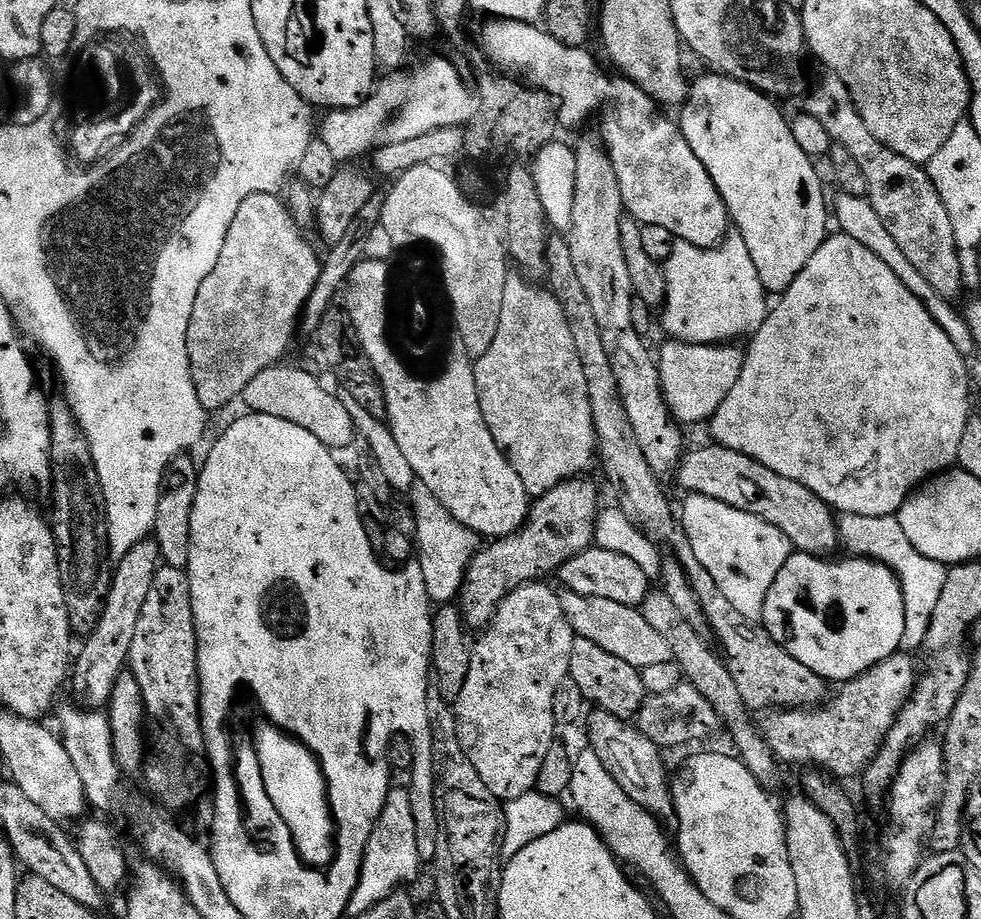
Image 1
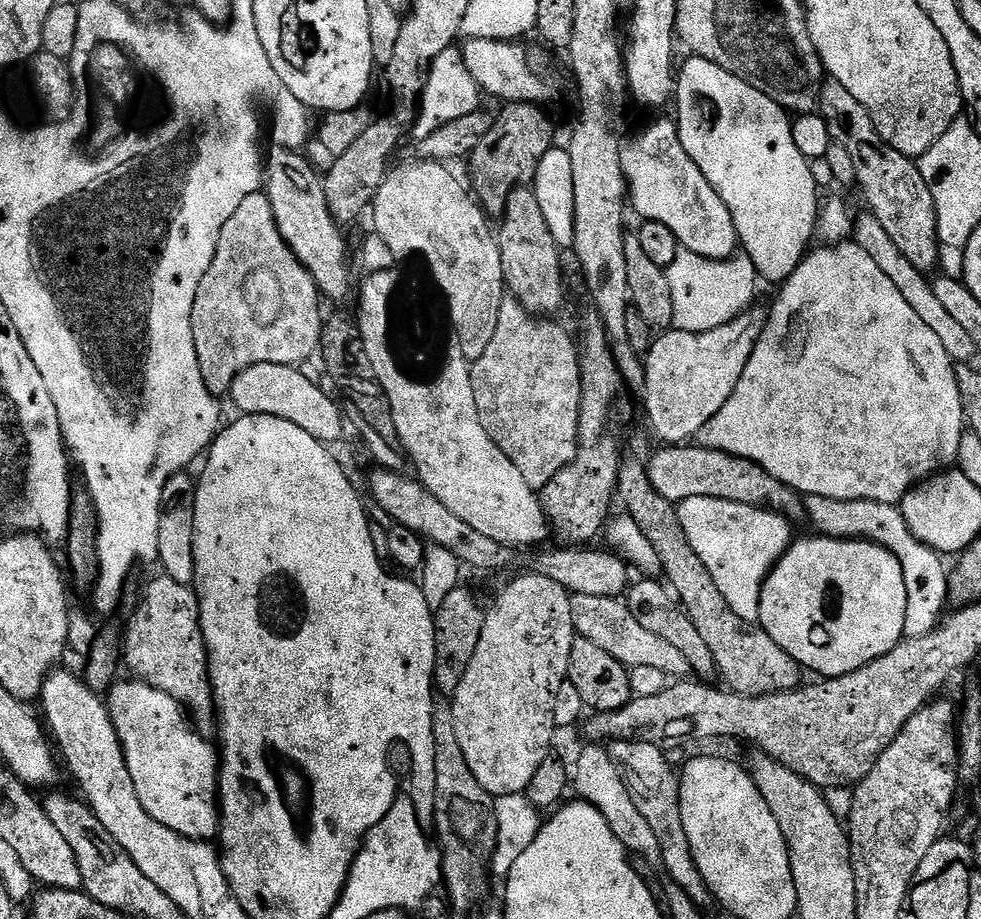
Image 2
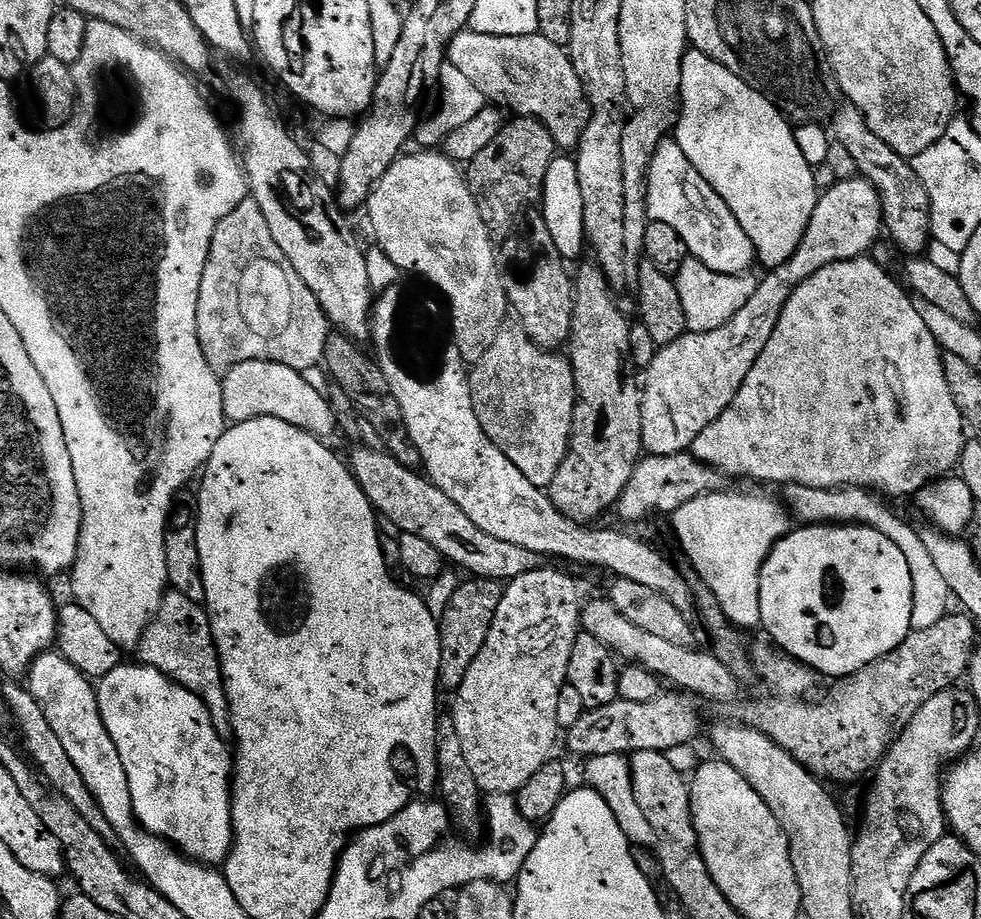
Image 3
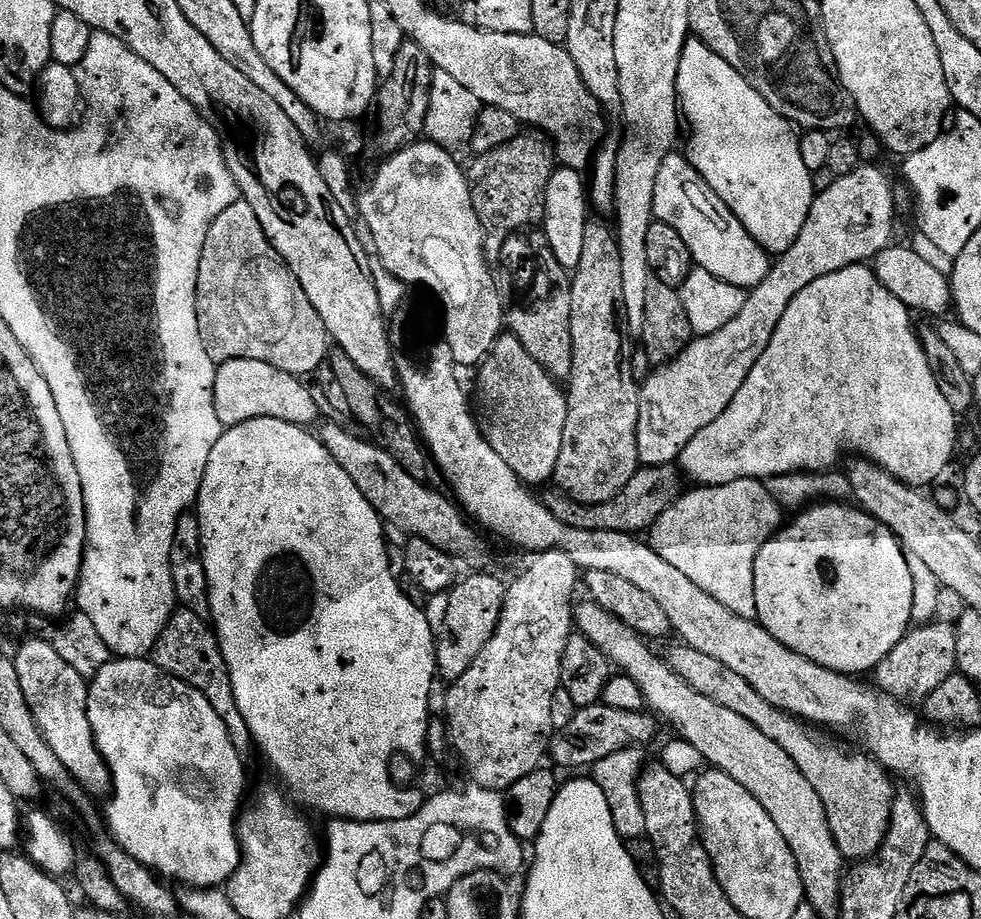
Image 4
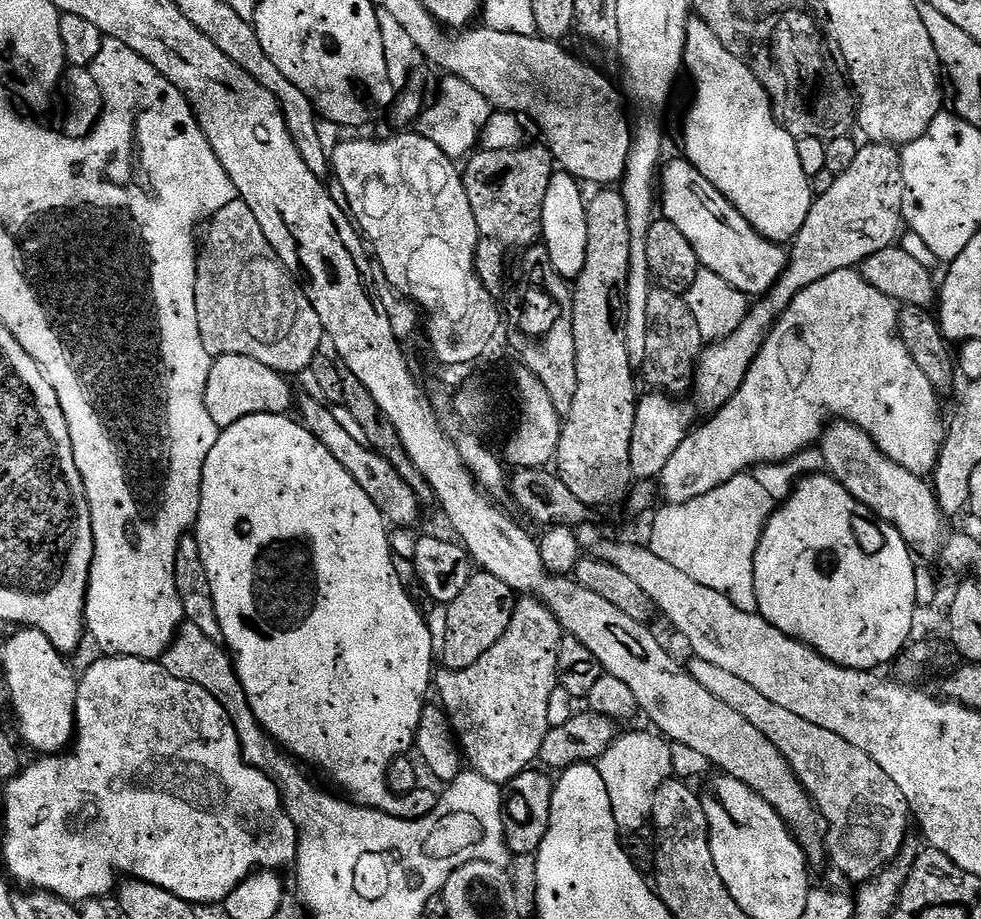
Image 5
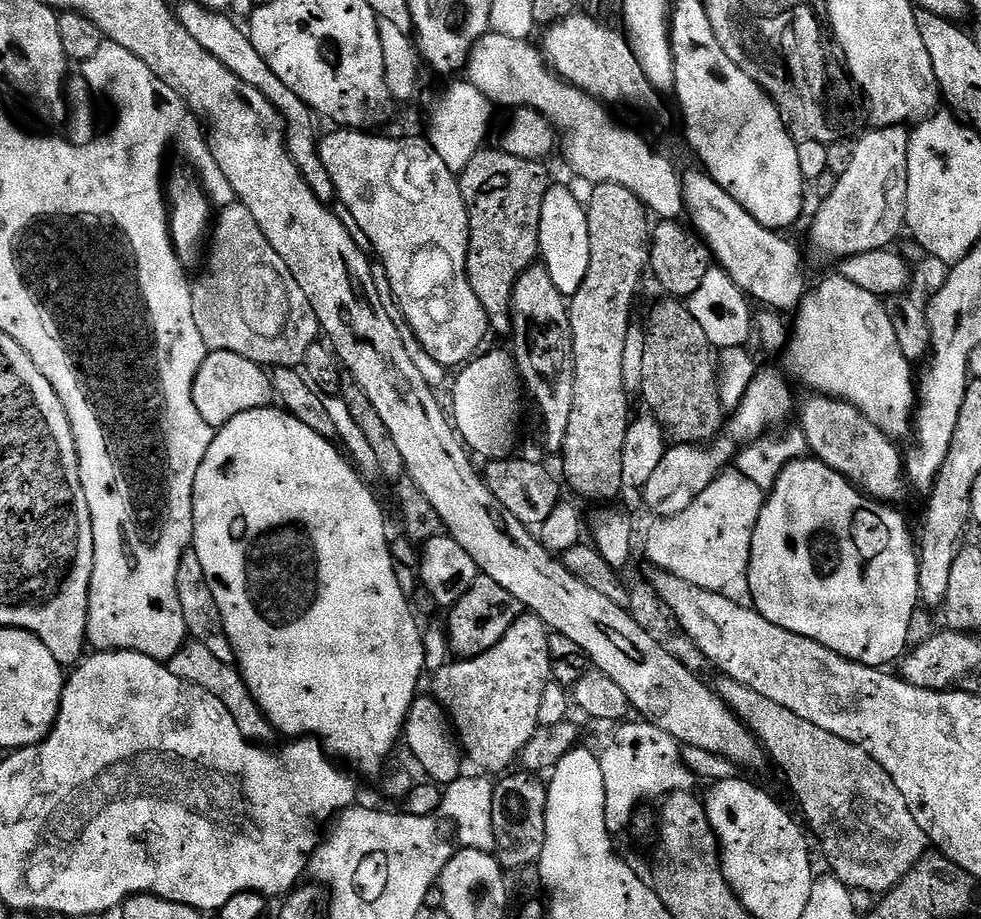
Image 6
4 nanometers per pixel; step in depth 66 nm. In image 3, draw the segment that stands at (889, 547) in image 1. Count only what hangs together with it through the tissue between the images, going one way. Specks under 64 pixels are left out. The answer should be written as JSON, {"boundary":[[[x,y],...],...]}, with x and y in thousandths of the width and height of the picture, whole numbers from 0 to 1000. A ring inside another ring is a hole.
{"boundary":[[[817,527],[798,528],[797,547],[803,555],[803,560],[812,571],[826,570],[882,570],[895,581],[903,581],[928,616],[928,633],[932,633],[932,664],[930,665],[930,687],[945,686],[955,677],[960,677],[962,670],[967,669],[966,653],[968,645],[956,616],[952,616],[952,607],[948,607],[948,598],[940,590],[938,579],[916,566],[903,550],[895,543],[892,534],[884,531],[831,531]]]}

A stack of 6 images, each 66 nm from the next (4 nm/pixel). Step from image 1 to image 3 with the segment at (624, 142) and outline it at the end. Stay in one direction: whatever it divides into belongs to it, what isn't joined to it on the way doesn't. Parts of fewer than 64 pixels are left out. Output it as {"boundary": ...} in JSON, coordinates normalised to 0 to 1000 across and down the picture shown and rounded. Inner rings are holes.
{"boundary":[[[678,150],[673,156],[661,182],[661,238],[679,242],[679,246],[684,246],[691,254],[691,259],[695,259],[695,263],[701,270],[702,280],[724,289],[724,294],[732,298],[757,300],[766,293],[762,292],[766,287],[772,286],[771,273],[765,259],[760,259],[760,250],[752,246],[752,237],[748,237],[744,224],[736,220],[736,215],[724,202],[724,198],[720,198],[720,194],[716,194],[716,189],[707,185],[703,172],[695,168],[695,159],[691,159],[688,150]]]}

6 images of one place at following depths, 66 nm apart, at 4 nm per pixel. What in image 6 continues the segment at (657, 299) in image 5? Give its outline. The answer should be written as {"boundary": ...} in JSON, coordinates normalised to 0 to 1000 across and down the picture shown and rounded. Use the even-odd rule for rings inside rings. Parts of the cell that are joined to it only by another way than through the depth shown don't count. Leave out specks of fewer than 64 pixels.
{"boundary":[[[676,324],[665,335],[659,351],[659,385],[654,390],[651,430],[689,483],[721,484],[735,473],[740,461],[734,418],[730,415],[730,387],[724,368],[712,355],[700,330]]]}

